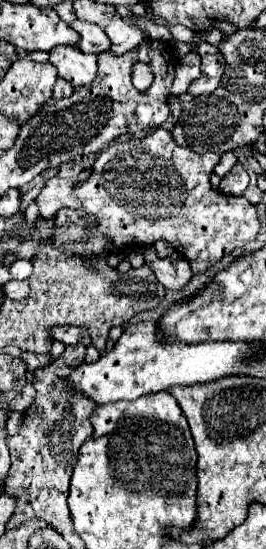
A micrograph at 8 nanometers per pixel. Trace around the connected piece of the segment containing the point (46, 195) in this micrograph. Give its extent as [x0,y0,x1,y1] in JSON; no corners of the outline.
[37,176,81,218]

